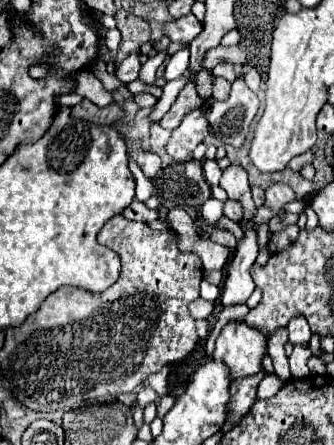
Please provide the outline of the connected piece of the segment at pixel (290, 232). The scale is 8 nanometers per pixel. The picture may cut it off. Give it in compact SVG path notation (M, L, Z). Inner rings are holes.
M291 226L291 228L283 228L281 232L273 232L273 236L269 238L269 252L275 254L277 250L287 248L295 240L297 234L299 234L299 226Z

